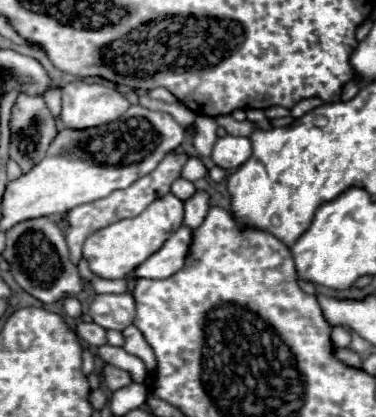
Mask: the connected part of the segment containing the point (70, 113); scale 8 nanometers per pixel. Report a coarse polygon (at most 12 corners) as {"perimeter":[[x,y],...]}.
{"perimeter":[[74,80],[62,88],[64,128],[118,120],[118,90]]}

